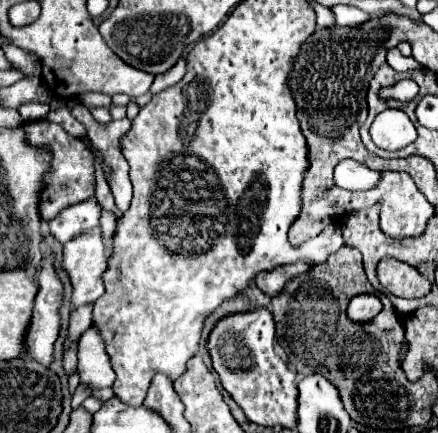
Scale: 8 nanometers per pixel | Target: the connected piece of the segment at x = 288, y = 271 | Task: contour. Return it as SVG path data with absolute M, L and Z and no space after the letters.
M306 264L306 268L284 268L285 266L278 266L272 271L260 272L254 280L255 284L270 297L276 296L290 278L305 273L310 268L310 264Z

